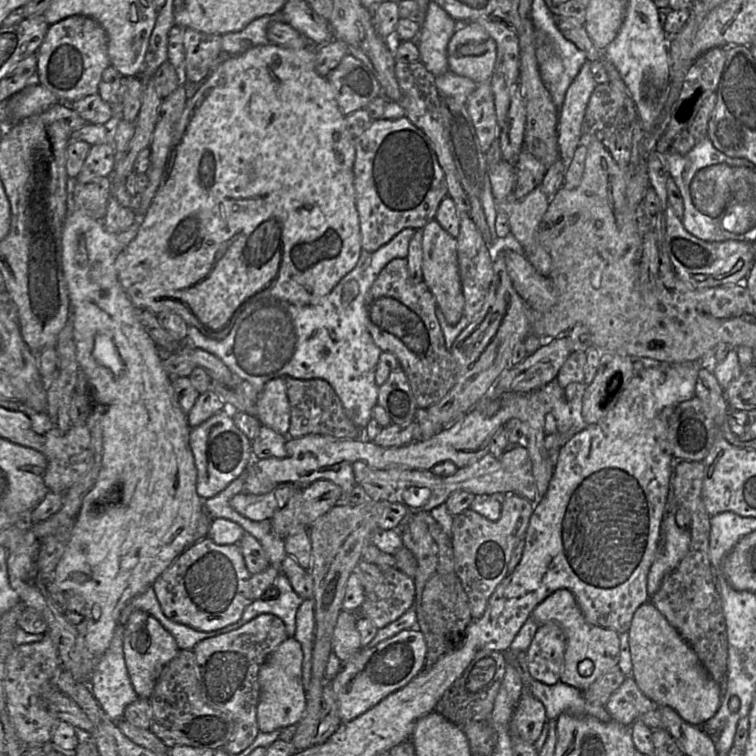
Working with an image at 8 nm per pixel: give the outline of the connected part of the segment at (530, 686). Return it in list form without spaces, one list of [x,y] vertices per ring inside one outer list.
[[[511,663],[518,672],[524,688],[545,706],[548,720],[556,720],[562,713],[570,713],[576,716],[592,716],[602,722],[612,720],[605,706],[593,705],[583,693],[562,681],[554,685],[547,685],[537,680],[529,682],[522,674],[518,663]]]

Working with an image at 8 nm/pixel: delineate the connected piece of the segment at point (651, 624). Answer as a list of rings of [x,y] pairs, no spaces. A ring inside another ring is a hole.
[[[648,600],[634,613],[629,632],[633,679],[657,706],[670,706],[687,722],[701,726],[720,708],[722,688],[701,664],[678,630]]]

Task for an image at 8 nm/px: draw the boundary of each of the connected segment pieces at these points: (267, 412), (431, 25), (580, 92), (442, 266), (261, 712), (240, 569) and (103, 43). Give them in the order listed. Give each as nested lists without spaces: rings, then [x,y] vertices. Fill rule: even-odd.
[[[277,377],[266,382],[263,390],[258,393],[256,407],[256,417],[262,425],[268,426],[282,435],[287,435],[290,423],[290,407],[286,393],[285,378]]]
[[[430,2],[416,42],[420,61],[435,77],[449,70],[447,46],[458,27],[459,23],[438,3]]]
[[[591,61],[581,66],[577,76],[567,90],[564,103],[558,115],[558,145],[560,159],[566,169],[583,136],[582,123],[589,98],[598,85],[591,73]]]
[[[430,220],[423,227],[423,282],[435,297],[437,306],[441,309],[446,321],[455,325],[464,312],[464,295],[460,278],[457,238],[452,237],[436,220]]]
[[[288,637],[266,659],[260,667],[258,682],[260,696],[257,705],[259,731],[270,733],[277,729],[297,725],[306,708],[306,693],[302,684],[303,652],[294,637]]]
[[[204,537],[176,558],[152,586],[167,618],[202,632],[212,632],[239,621],[246,607],[254,601],[250,578],[238,543],[219,545]]]
[[[73,15],[49,25],[38,48],[35,82],[38,82],[63,103],[73,103],[86,96],[98,94],[103,71],[110,65],[107,34],[92,17]]]

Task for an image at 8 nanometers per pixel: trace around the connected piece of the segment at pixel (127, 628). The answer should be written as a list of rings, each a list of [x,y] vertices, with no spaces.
[[[132,612],[124,626],[123,652],[132,686],[139,698],[150,699],[163,668],[178,654],[177,643],[161,623],[147,612]]]

